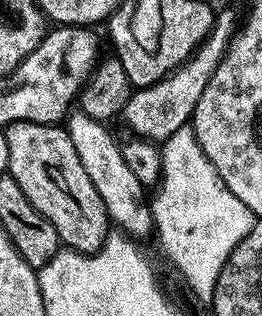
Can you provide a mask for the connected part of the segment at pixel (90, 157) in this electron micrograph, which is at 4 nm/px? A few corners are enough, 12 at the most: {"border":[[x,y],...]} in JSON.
{"border":[[75,111],[65,130],[112,223],[154,225],[146,189],[110,127]]}

